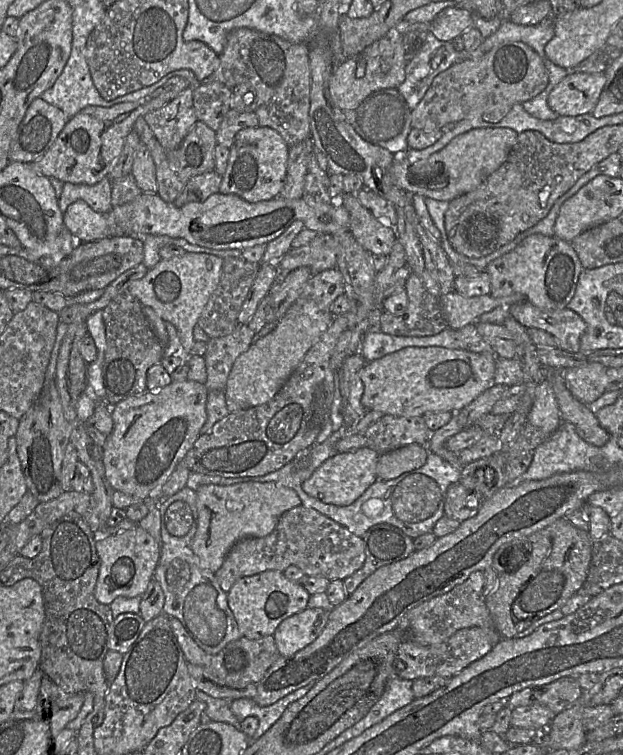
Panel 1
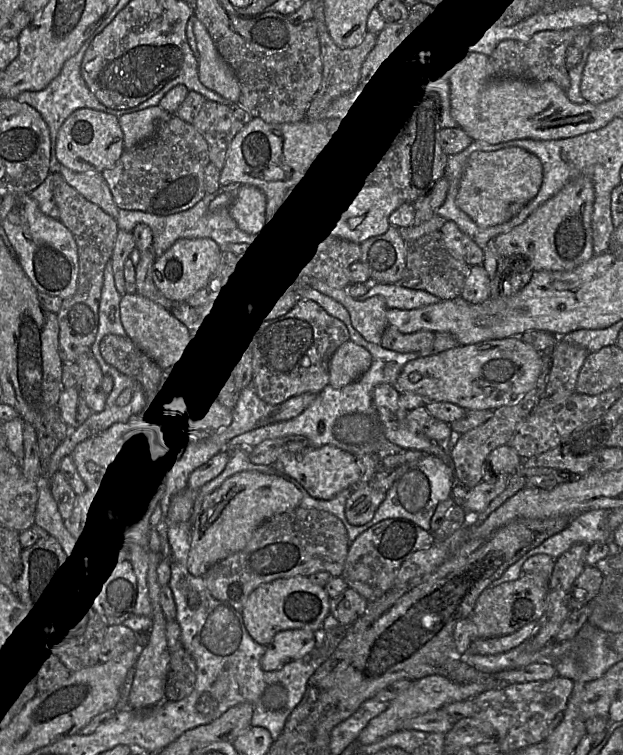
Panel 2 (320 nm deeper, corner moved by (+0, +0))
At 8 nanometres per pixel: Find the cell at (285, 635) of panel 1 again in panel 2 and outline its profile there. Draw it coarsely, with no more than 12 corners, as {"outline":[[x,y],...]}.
{"outline":[[288,629],[274,635],[260,659],[270,672],[307,659],[315,632]]}

